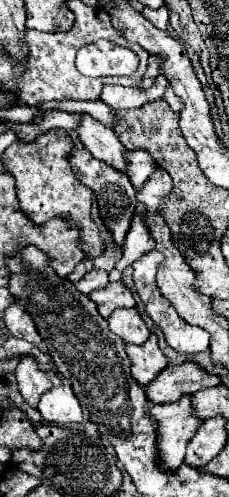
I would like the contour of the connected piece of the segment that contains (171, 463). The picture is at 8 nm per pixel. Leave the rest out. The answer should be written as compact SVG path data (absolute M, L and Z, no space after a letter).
M184 395L176 403L152 405L148 415L156 421L156 451L160 453L160 465L172 473L184 461L186 445L190 437L196 433L202 421L194 417L194 409L190 407L190 395Z

